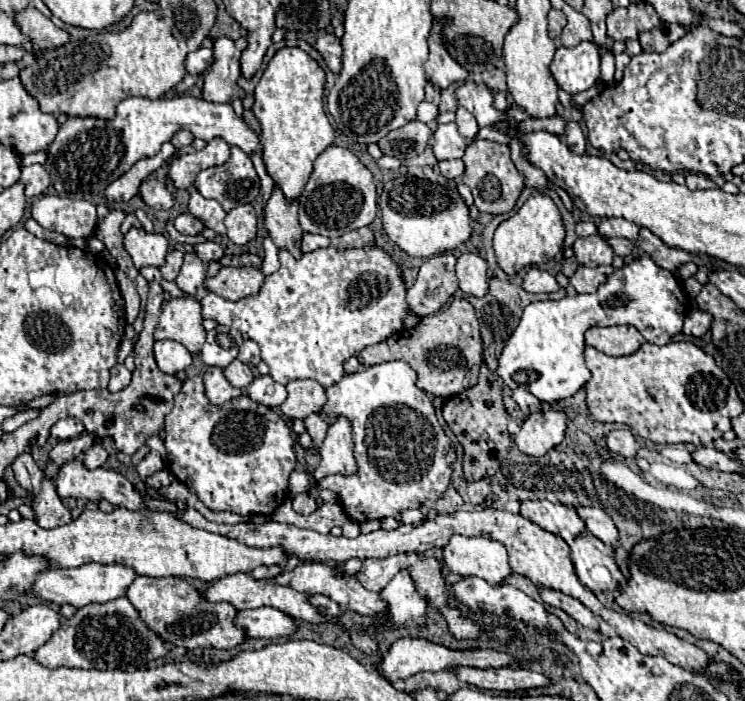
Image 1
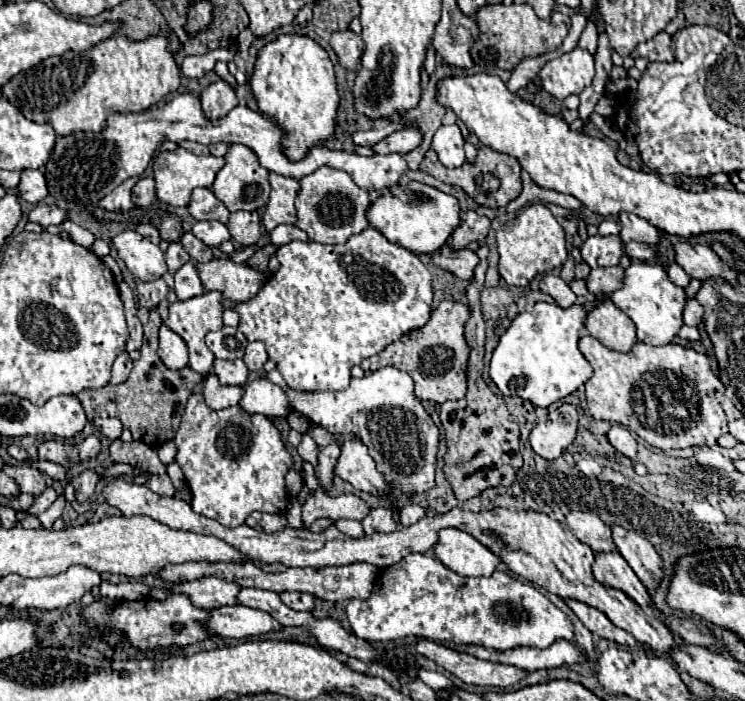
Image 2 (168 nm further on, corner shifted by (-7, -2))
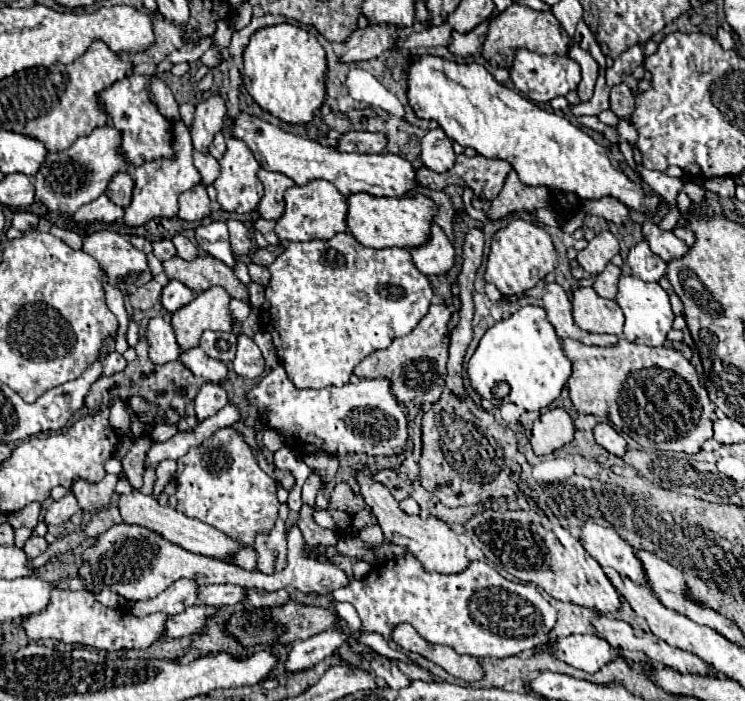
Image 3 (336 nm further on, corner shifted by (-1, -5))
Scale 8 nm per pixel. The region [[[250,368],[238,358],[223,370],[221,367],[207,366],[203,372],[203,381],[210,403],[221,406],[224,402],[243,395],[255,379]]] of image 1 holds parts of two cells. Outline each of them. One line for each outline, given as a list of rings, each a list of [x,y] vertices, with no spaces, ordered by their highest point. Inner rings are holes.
[[[236,358],[223,370],[226,379],[228,379],[231,385],[244,391],[255,379],[250,368],[251,367],[248,367],[248,365],[245,365],[245,363],[242,363],[242,361]]]
[[[207,366],[203,372],[205,393],[212,405],[221,406],[224,402],[231,401],[244,391],[233,387],[221,367]]]

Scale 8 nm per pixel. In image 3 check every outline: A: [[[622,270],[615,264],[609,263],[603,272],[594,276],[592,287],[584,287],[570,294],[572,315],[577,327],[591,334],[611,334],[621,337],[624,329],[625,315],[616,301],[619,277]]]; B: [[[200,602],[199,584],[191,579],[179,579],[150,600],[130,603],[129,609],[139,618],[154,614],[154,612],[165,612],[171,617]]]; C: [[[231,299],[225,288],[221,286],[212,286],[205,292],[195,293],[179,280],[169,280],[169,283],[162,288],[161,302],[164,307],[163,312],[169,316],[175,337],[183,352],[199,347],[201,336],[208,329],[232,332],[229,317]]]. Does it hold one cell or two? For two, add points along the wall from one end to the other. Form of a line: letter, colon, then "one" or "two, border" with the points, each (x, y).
A: two, border (591, 287), (602, 297), (615, 299)
B: one
C: two, border (196, 293), (187, 303), (169, 316)

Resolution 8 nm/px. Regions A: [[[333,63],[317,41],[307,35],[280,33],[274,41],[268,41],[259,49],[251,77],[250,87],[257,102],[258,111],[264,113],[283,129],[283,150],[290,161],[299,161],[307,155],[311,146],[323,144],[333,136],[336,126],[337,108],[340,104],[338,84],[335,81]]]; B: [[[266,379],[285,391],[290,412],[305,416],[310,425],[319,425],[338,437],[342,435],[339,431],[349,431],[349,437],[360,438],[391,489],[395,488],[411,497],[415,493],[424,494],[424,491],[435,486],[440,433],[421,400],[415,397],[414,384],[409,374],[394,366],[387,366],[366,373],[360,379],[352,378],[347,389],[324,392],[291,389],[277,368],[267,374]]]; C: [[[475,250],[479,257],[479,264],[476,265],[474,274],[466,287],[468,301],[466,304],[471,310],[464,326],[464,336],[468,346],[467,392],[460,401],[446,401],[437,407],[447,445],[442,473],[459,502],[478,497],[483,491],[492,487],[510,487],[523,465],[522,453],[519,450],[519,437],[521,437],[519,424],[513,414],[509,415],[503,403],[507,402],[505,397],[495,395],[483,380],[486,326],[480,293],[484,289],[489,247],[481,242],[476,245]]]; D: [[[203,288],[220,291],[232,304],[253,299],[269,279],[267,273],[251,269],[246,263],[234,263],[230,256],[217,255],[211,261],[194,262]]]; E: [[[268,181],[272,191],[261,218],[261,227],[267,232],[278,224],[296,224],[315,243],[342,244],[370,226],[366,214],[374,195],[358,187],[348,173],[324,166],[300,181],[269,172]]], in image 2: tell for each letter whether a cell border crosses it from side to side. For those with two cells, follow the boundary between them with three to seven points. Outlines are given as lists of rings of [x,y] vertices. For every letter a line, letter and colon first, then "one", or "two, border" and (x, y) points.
A: one
B: one
C: one
D: one
E: two, border (300, 181), (293, 201), (296, 223)

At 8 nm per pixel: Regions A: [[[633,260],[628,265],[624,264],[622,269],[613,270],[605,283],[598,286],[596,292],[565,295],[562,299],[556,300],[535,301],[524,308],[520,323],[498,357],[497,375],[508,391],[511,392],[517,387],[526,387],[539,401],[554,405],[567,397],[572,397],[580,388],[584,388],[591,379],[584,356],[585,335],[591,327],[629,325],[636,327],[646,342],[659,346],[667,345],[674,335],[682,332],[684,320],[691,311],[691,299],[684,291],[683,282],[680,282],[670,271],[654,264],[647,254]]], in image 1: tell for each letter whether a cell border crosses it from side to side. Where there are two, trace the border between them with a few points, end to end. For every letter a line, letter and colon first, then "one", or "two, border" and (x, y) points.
A: one

